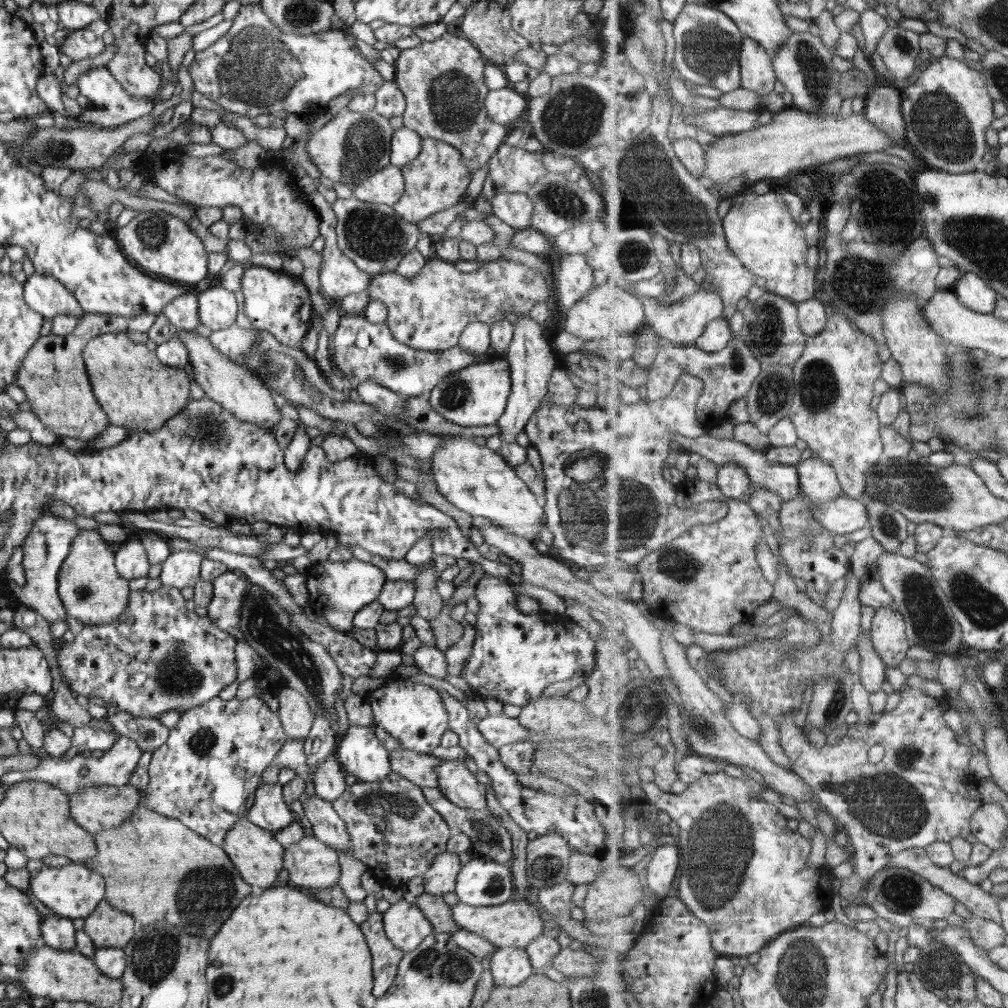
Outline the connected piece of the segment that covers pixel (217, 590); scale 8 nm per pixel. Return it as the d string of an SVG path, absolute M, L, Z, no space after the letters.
M228 570L224 574L216 576L212 580L212 584L213 597L206 608L207 616L212 620L214 626L226 630L237 640L246 642L246 637L244 637L242 630L238 629L238 626L240 626L240 610L242 610L246 596L248 596L248 581L237 576L232 570Z

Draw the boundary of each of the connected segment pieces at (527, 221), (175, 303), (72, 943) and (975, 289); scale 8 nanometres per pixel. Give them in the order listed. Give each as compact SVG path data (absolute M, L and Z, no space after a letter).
M500 192L489 201L492 212L508 227L522 231L532 227L534 203L526 193Z
M188 292L174 298L162 309L161 314L179 329L190 331L200 325L198 305L197 296Z
M58 914L43 915L42 937L44 944L54 950L62 950L62 952L76 950L76 931L73 922Z
M966 272L955 291L966 305L978 312L995 313L998 310L1001 295L977 272Z

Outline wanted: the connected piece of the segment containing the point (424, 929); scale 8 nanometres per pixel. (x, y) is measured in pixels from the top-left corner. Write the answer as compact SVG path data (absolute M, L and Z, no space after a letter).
M404 899L392 904L383 914L383 928L392 944L404 952L418 948L418 944L422 944L426 936L434 932L433 925L420 908Z

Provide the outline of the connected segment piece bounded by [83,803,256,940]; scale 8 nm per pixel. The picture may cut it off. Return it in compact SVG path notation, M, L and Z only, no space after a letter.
M143 803L134 808L130 820L126 820L118 828L94 833L93 837L98 854L83 864L102 875L106 890L104 900L132 915L136 929L166 920L167 924L177 927L180 933L191 936L204 934L212 940L212 936L230 918L230 912L242 902L242 898L256 891L240 876L222 847L212 844L179 820L146 808Z

